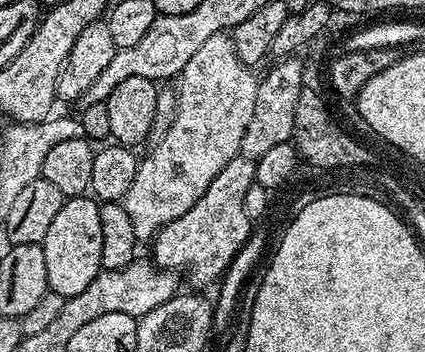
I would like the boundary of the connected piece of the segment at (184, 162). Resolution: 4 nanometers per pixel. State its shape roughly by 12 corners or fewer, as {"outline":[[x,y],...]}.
{"outline":[[228,33],[179,75],[178,115],[123,199],[139,240],[240,155],[258,79]]}

